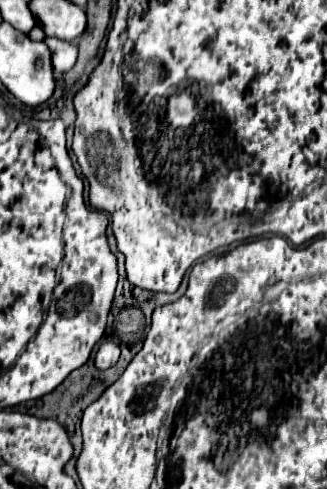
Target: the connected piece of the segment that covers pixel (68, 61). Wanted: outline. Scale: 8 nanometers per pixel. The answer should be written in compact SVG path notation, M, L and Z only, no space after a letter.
M46 37L44 43L52 49L52 65L54 65L54 73L62 75L62 73L70 71L70 69L76 65L78 47L76 47L74 43L60 41L60 39L52 39L52 37Z

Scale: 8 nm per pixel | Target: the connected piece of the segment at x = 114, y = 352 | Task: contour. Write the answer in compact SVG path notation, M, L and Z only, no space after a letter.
M102 343L96 357L94 357L94 363L96 363L96 369L104 371L104 369L110 369L116 365L120 357L120 349L114 345L114 343Z

